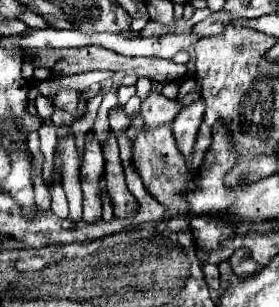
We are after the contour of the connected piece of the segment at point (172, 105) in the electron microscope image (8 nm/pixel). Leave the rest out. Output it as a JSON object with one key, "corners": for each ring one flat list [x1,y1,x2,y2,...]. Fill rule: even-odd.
{"corners":[[151,94,151,98,141,104,141,118,149,128,163,126,163,124,171,124,179,114,179,110,181,108,177,108,177,102,167,100,161,94]]}

